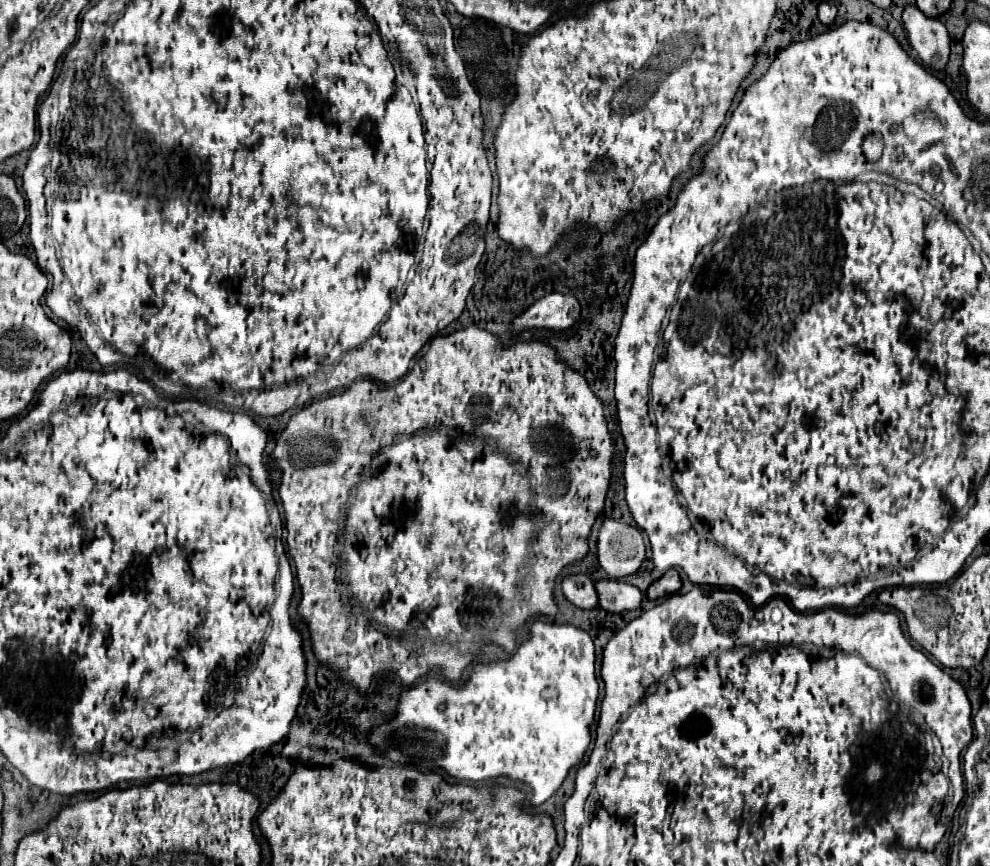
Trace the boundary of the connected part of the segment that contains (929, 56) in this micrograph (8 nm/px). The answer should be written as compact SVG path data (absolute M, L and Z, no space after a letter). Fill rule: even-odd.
M916 5L904 7L902 21L908 41L922 63L932 71L944 69L950 55L950 37L944 23L940 19L926 17L916 9Z

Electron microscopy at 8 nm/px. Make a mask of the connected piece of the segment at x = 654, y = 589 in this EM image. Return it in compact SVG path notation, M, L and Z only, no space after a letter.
M670 569L658 581L654 581L648 587L646 597L648 599L664 599L664 597L674 595L678 589L680 589L680 577L678 577L678 573L674 569Z

